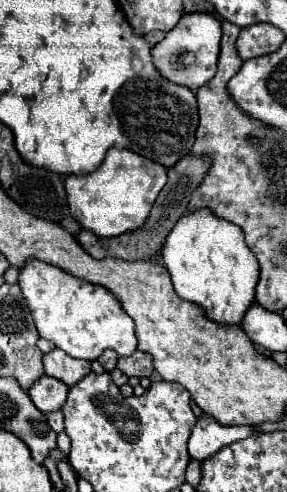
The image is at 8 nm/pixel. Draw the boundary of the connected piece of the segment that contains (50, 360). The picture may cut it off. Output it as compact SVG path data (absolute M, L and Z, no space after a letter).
M53 349L43 355L43 369L45 375L63 381L65 385L75 385L87 373L91 373L91 363L85 359L75 359L65 351Z

